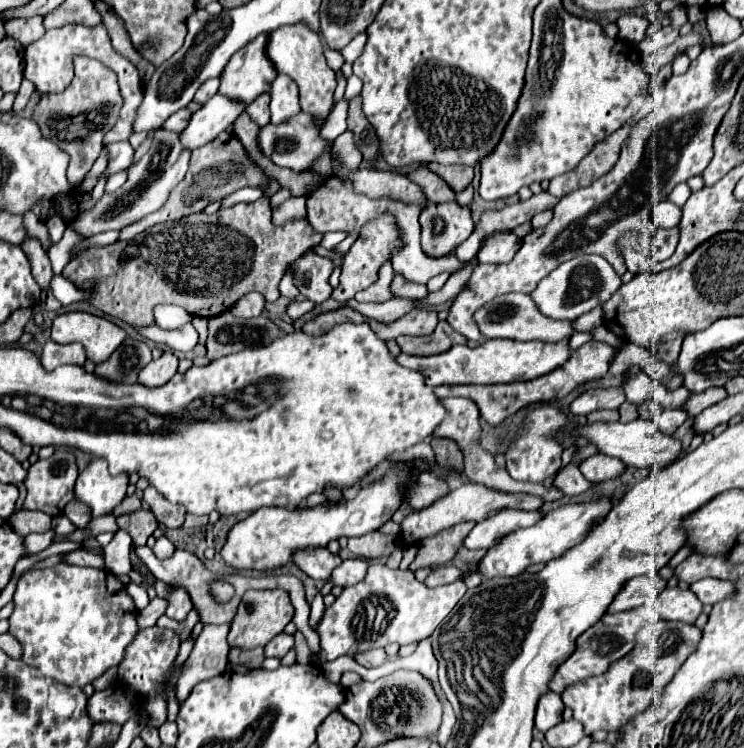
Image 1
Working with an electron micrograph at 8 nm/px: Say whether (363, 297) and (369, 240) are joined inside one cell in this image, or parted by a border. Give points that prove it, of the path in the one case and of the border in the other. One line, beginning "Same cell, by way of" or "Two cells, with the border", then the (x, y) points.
Two cells, with the border (355, 298), (360, 291), (366, 290), (372, 286), (372, 283), (376, 282), (380, 267), (387, 260), (391, 260)

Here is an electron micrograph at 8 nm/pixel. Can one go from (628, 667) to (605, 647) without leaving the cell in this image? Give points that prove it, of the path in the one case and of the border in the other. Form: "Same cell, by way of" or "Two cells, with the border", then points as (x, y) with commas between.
Two cells, with the border (568, 687), (588, 677), (604, 674), (608, 670), (610, 663), (624, 658), (624, 655), (627, 655), (634, 648), (635, 636), (640, 629)

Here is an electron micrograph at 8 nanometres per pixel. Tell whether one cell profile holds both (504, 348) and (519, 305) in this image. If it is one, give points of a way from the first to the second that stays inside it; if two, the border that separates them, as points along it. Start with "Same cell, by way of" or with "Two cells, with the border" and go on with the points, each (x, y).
Two cells, with the border (488, 339), (506, 338), (518, 341), (540, 340), (552, 343), (559, 343), (561, 340), (568, 340)

